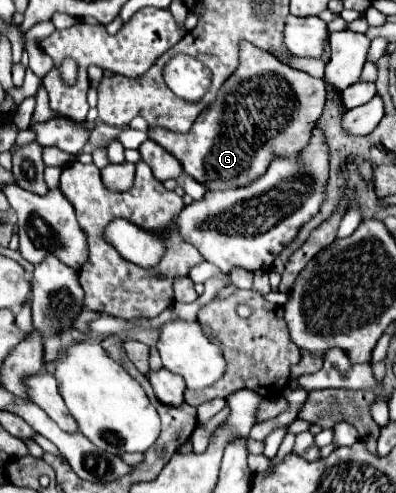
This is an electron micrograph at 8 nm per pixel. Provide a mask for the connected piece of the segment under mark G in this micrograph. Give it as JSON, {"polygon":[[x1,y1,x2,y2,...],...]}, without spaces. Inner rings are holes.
{"polygon":[[241,41,239,67,221,85,217,99,199,113,189,133,153,127,147,135,171,151,181,161,183,171,211,191,241,187,261,177,271,159,295,155,309,143,309,127,321,117,325,101,327,87,323,79,295,71,271,53]]}

